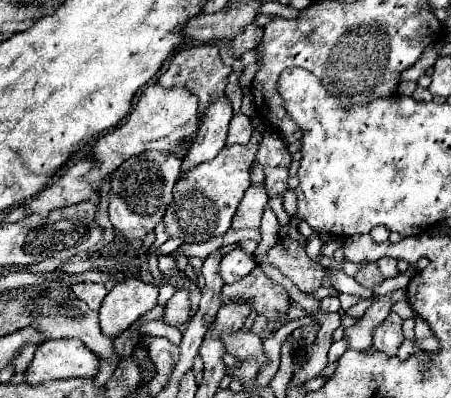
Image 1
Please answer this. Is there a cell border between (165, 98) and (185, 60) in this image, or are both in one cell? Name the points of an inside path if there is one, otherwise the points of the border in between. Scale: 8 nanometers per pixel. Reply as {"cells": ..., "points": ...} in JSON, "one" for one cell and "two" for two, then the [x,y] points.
{"cells":"two","points":[[157,84],[166,89],[181,85],[192,95],[195,95],[198,98],[200,121]]}

